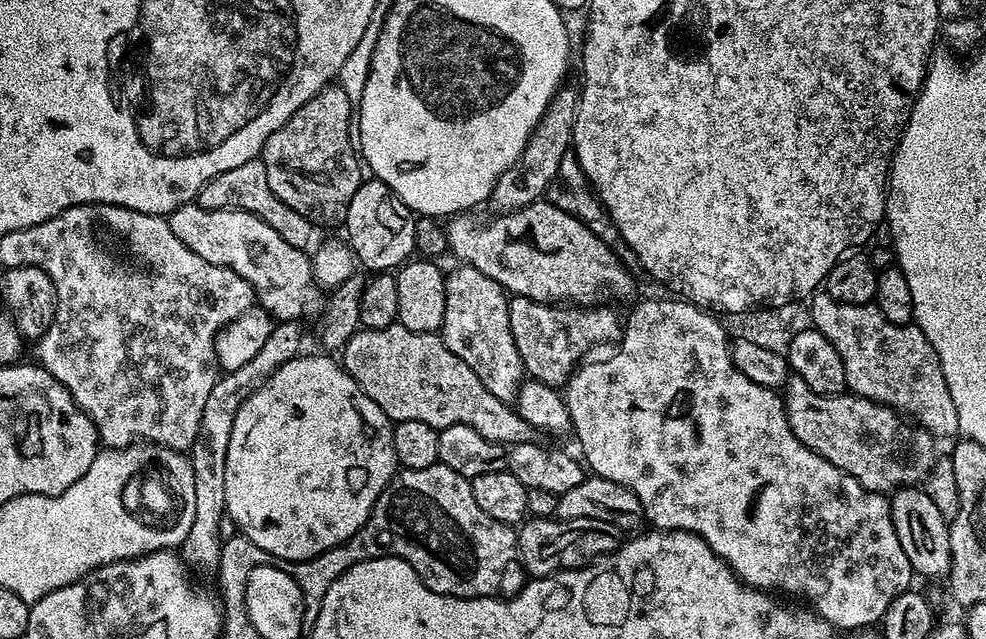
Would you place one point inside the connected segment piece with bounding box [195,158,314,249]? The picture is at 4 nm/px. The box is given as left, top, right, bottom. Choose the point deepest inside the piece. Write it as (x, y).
(246, 188)

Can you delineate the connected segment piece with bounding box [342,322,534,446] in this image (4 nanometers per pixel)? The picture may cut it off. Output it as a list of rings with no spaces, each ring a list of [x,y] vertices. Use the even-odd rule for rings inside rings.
[[[398,322],[382,330],[365,328],[349,338],[342,349],[342,363],[350,378],[385,412],[389,420],[417,420],[438,430],[455,424],[474,426],[484,438],[505,446],[526,444],[534,430],[512,404],[503,404],[446,346],[443,335],[411,332]]]

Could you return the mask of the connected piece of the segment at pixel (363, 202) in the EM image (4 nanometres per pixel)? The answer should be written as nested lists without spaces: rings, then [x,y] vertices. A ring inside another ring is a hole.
[[[365,179],[350,198],[343,227],[348,228],[346,243],[355,259],[365,264],[369,273],[386,272],[401,267],[416,252],[417,217],[382,181]]]

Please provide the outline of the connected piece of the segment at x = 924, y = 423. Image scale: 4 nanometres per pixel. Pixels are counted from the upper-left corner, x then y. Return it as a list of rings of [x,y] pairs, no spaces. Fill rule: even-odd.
[[[827,290],[813,292],[810,303],[811,327],[817,328],[823,336],[830,338],[830,342],[834,342],[834,350],[838,350],[838,358],[842,358],[842,366],[846,370],[849,393],[896,409],[915,421],[919,427],[931,432],[933,437],[955,437],[959,433],[958,410],[954,410],[954,398],[950,398],[950,390],[946,386],[946,378],[938,362],[938,354],[934,354],[934,346],[930,346],[926,334],[922,334],[922,330],[916,327],[915,323],[895,324],[882,315],[875,303],[843,304],[835,300]]]

